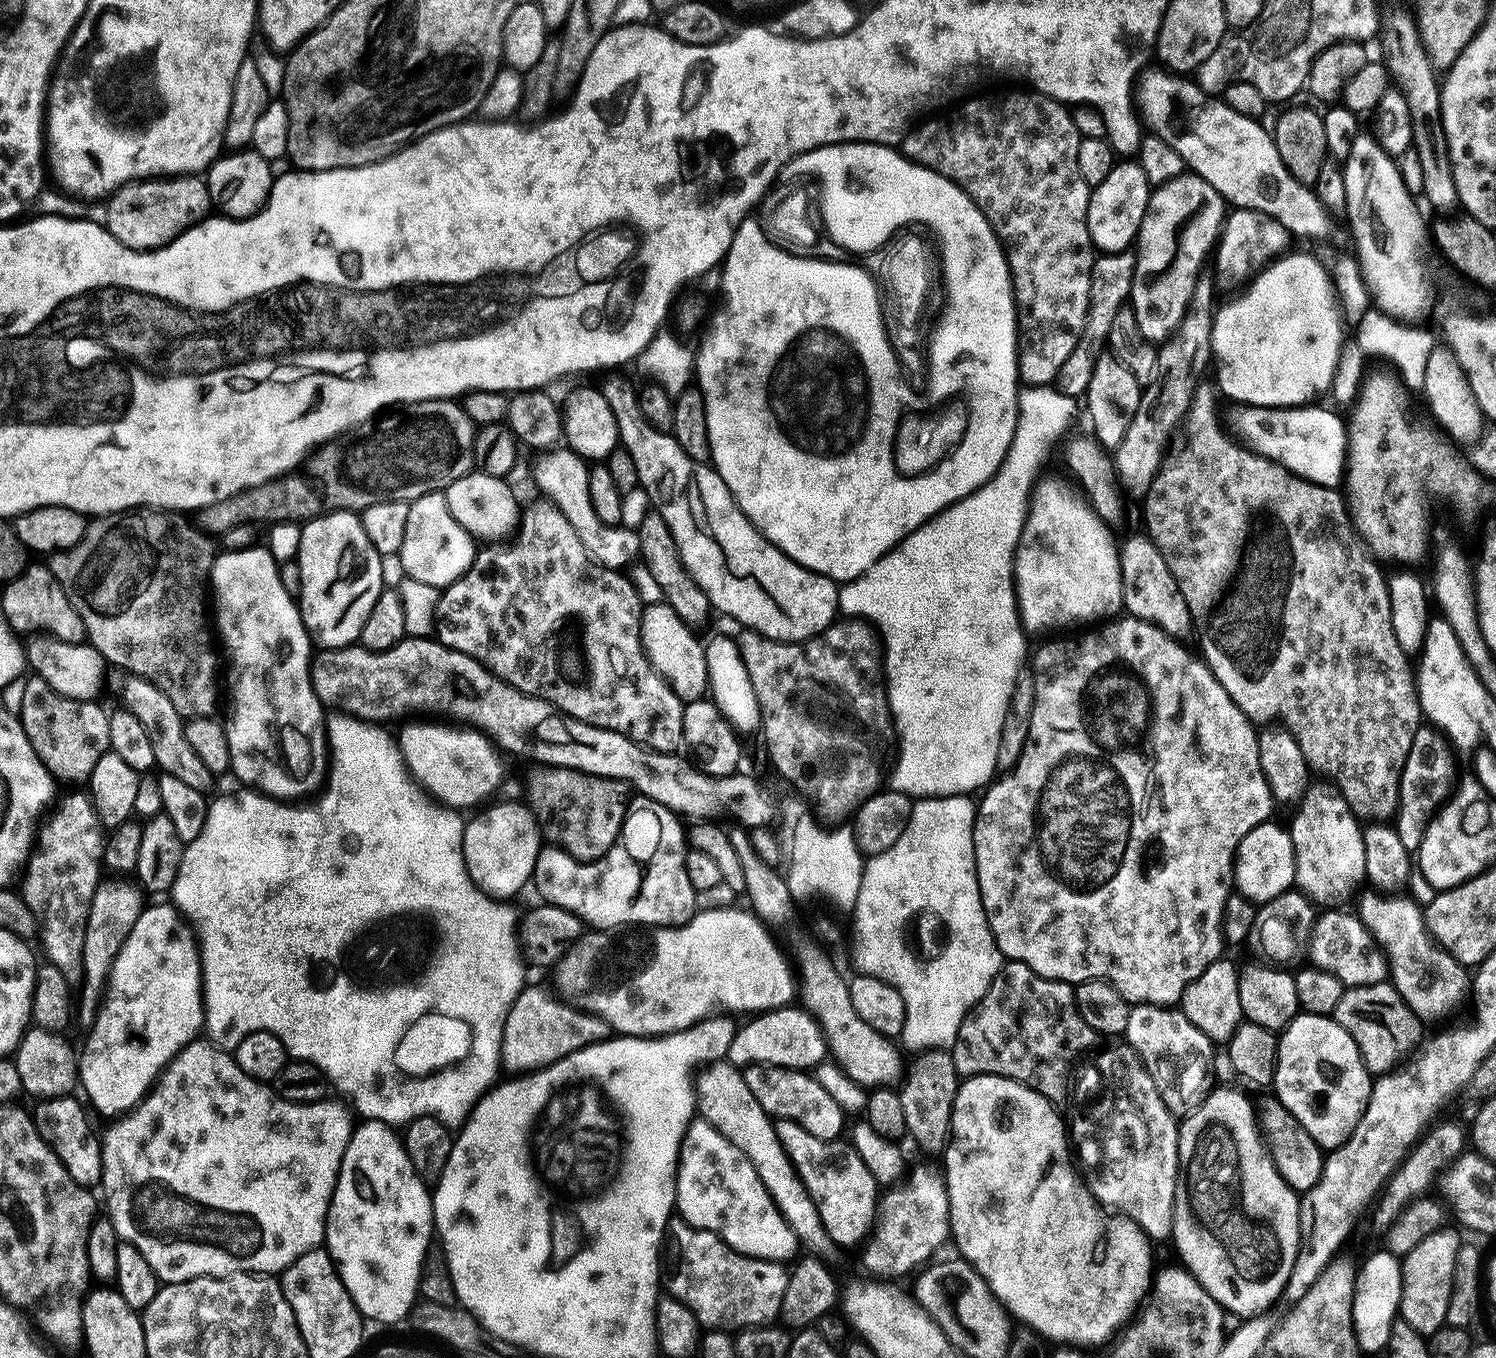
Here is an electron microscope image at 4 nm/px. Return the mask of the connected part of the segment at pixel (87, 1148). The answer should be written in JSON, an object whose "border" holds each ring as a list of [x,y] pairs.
{"border":[[[75,1095],[53,1096],[39,1101],[40,1104],[34,1108],[34,1119],[36,1129],[40,1137],[46,1141],[54,1150],[54,1154],[66,1166],[70,1178],[78,1182],[84,1188],[95,1189],[104,1178],[104,1154],[102,1151],[102,1140],[92,1129],[88,1116],[84,1113],[85,1105],[75,1100]]]}

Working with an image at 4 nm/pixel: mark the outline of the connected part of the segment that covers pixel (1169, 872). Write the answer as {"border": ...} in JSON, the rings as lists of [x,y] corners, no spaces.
{"border":[[[1125,615],[1125,616],[1124,616],[1124,617],[1123,617],[1123,619],[1124,619],[1124,620],[1120,620],[1120,619],[1121,619],[1121,618],[1116,618],[1116,619],[1113,619],[1113,620],[1112,620],[1112,621],[1111,621],[1111,622],[1104,622],[1104,623],[1101,623],[1101,624],[1100,624],[1100,625],[1099,625],[1099,626],[1096,626],[1096,627],[1093,627],[1093,628],[1092,628],[1092,629],[1091,629],[1091,630],[1088,630],[1088,631],[1092,631],[1092,630],[1093,630],[1093,632],[1088,632],[1088,633],[1086,633],[1086,634],[1085,634],[1085,636],[1080,636],[1080,637],[1078,637],[1078,638],[1077,638],[1077,640],[1052,640],[1052,641],[1050,641],[1050,642],[1049,642],[1049,644],[1044,644],[1044,645],[1042,645],[1042,646],[1041,646],[1041,648],[1040,648],[1040,649],[1038,649],[1038,650],[1037,650],[1037,652],[1036,652],[1036,657],[1034,657],[1034,658],[1033,658],[1033,660],[1032,660],[1032,672],[1033,672],[1033,674],[1032,674],[1032,673],[1031,673],[1031,676],[1030,676],[1030,679],[1031,679],[1031,681],[1032,681],[1032,685],[1033,685],[1033,686],[1034,686],[1034,706],[1033,706],[1033,707],[1032,707],[1032,713],[1031,713],[1031,714],[1030,714],[1030,730],[1029,730],[1029,731],[1028,731],[1028,737],[1027,737],[1027,738],[1026,738],[1026,742],[1025,742],[1025,743],[1024,743],[1024,749],[1023,749],[1023,750],[1022,750],[1022,754],[1021,754],[1021,755],[1020,755],[1020,757],[1019,757],[1019,758],[1018,758],[1018,762],[1017,762],[1017,763],[1016,763],[1016,767],[1015,767],[1015,768],[1013,768],[1013,769],[1011,769],[1011,771],[1009,771],[1009,772],[1008,772],[1008,773],[1007,773],[1007,774],[1004,774],[1004,775],[1001,775],[1001,776],[1000,776],[1000,777],[999,777],[999,779],[997,779],[997,780],[996,780],[996,781],[995,781],[995,782],[992,782],[992,783],[989,783],[989,784],[988,784],[988,785],[987,785],[987,788],[986,788],[986,791],[985,791],[985,792],[984,792],[984,793],[983,793],[983,795],[984,795],[984,794],[985,794],[985,796],[984,796],[984,797],[982,797],[982,798],[981,798],[981,797],[979,797],[979,800],[978,800],[978,807],[977,807],[977,810],[976,810],[976,821],[975,821],[975,822],[974,822],[974,858],[975,858],[975,859],[976,859],[976,873],[977,873],[977,874],[978,874],[978,886],[979,886],[979,887],[980,887],[980,893],[981,893],[981,894],[982,894],[982,906],[983,906],[983,907],[984,907],[984,909],[985,909],[985,910],[986,910],[986,918],[987,918],[987,919],[988,919],[988,925],[989,925],[989,926],[990,926],[990,930],[991,930],[991,931],[992,931],[992,933],[993,933],[993,934],[994,934],[994,942],[995,942],[995,943],[996,943],[996,945],[997,945],[997,946],[998,946],[998,950],[999,950],[999,951],[1000,951],[1000,953],[1002,953],[1002,954],[1003,954],[1003,956],[1004,956],[1004,958],[1005,958],[1005,961],[1009,961],[1009,960],[1020,960],[1020,961],[1022,961],[1022,962],[1023,962],[1023,964],[1025,964],[1025,965],[1026,965],[1026,966],[1030,966],[1030,970],[1034,970],[1034,971],[1035,971],[1035,972],[1037,972],[1037,973],[1038,973],[1038,974],[1039,974],[1039,976],[1041,976],[1041,977],[1042,977],[1042,978],[1046,978],[1046,979],[1047,979],[1047,980],[1061,980],[1061,981],[1062,981],[1062,982],[1066,982],[1066,983],[1067,983],[1067,984],[1071,984],[1071,985],[1073,985],[1073,986],[1075,986],[1075,985],[1077,985],[1077,984],[1081,984],[1081,983],[1082,983],[1082,982],[1086,982],[1086,981],[1087,981],[1087,980],[1107,980],[1107,981],[1108,981],[1108,983],[1110,983],[1110,984],[1112,984],[1112,985],[1113,985],[1113,986],[1114,986],[1114,990],[1118,990],[1118,994],[1122,994],[1122,998],[1123,998],[1123,999],[1124,999],[1124,1000],[1127,1000],[1127,1001],[1128,1001],[1128,1003],[1129,1003],[1129,1005],[1132,1005],[1132,1006],[1135,1006],[1135,1005],[1138,1005],[1138,1004],[1158,1004],[1158,1005],[1161,1005],[1161,1006],[1176,1006],[1176,1005],[1179,1005],[1179,1002],[1180,1002],[1180,999],[1181,999],[1181,998],[1182,998],[1182,994],[1183,994],[1183,993],[1184,993],[1184,991],[1185,991],[1185,990],[1186,990],[1186,986],[1190,986],[1190,982],[1194,982],[1194,978],[1198,978],[1198,974],[1202,974],[1202,970],[1206,970],[1206,966],[1210,966],[1210,965],[1211,965],[1211,964],[1212,964],[1212,963],[1214,963],[1214,962],[1215,962],[1215,960],[1219,960],[1219,959],[1221,959],[1221,956],[1222,956],[1222,952],[1220,952],[1220,947],[1222,947],[1222,946],[1223,946],[1223,947],[1225,947],[1225,944],[1226,944],[1226,941],[1225,941],[1225,939],[1224,939],[1224,937],[1223,937],[1223,935],[1222,935],[1222,925],[1223,925],[1223,922],[1224,922],[1224,907],[1225,907],[1225,906],[1226,906],[1226,898],[1227,898],[1227,897],[1228,897],[1228,896],[1230,896],[1230,895],[1233,895],[1233,892],[1234,892],[1234,865],[1235,865],[1235,862],[1236,862],[1236,851],[1237,851],[1237,850],[1238,850],[1238,846],[1239,846],[1239,845],[1240,845],[1240,843],[1241,843],[1241,842],[1242,842],[1242,838],[1246,838],[1246,834],[1250,834],[1250,830],[1254,830],[1254,826],[1258,826],[1258,825],[1259,825],[1259,824],[1262,824],[1262,823],[1265,823],[1265,821],[1267,821],[1267,820],[1268,820],[1268,819],[1269,819],[1269,817],[1271,817],[1271,816],[1268,816],[1268,815],[1270,815],[1270,814],[1271,814],[1271,812],[1272,812],[1272,807],[1274,807],[1274,801],[1273,801],[1273,799],[1272,799],[1272,791],[1271,791],[1271,790],[1270,790],[1270,786],[1269,786],[1269,785],[1268,785],[1268,783],[1267,783],[1267,782],[1266,782],[1266,778],[1265,778],[1265,777],[1264,777],[1264,775],[1263,775],[1263,774],[1262,774],[1262,762],[1261,762],[1261,761],[1260,761],[1260,755],[1259,755],[1259,754],[1258,754],[1258,742],[1257,742],[1257,741],[1256,741],[1256,738],[1257,738],[1257,735],[1258,735],[1258,732],[1257,732],[1257,729],[1256,729],[1256,728],[1255,728],[1255,727],[1254,727],[1254,724],[1253,724],[1253,721],[1251,721],[1251,720],[1249,720],[1249,718],[1248,718],[1248,715],[1246,715],[1246,714],[1245,714],[1245,713],[1244,713],[1244,712],[1243,712],[1243,711],[1242,711],[1242,710],[1241,710],[1241,709],[1240,709],[1240,707],[1238,707],[1238,706],[1237,706],[1237,704],[1236,704],[1236,703],[1234,703],[1234,702],[1233,702],[1233,700],[1232,700],[1232,699],[1231,699],[1231,698],[1230,698],[1230,694],[1226,694],[1226,690],[1225,690],[1225,689],[1224,689],[1224,688],[1223,688],[1223,686],[1221,686],[1221,685],[1220,685],[1220,684],[1219,684],[1219,682],[1218,682],[1218,681],[1217,681],[1217,680],[1216,680],[1216,676],[1215,676],[1215,675],[1214,675],[1214,674],[1213,674],[1213,673],[1212,673],[1212,672],[1211,672],[1211,670],[1210,670],[1210,669],[1209,669],[1209,668],[1208,668],[1208,666],[1207,666],[1207,664],[1205,664],[1205,663],[1203,663],[1203,662],[1201,662],[1201,661],[1200,661],[1200,660],[1199,660],[1199,659],[1197,659],[1197,657],[1196,657],[1196,660],[1197,660],[1197,661],[1196,661],[1196,660],[1195,660],[1195,658],[1194,658],[1194,657],[1192,657],[1192,656],[1191,656],[1191,654],[1190,654],[1190,653],[1188,653],[1188,652],[1187,652],[1187,650],[1186,650],[1186,649],[1184,649],[1184,648],[1183,648],[1183,646],[1182,646],[1182,645],[1180,645],[1180,643],[1181,643],[1181,641],[1180,641],[1180,640],[1179,640],[1179,639],[1177,639],[1177,637],[1175,637],[1175,636],[1167,636],[1167,634],[1166,634],[1166,633],[1164,633],[1164,631],[1163,631],[1163,630],[1162,630],[1162,629],[1160,629],[1160,628],[1159,628],[1159,627],[1158,627],[1158,625],[1157,625],[1157,624],[1151,624],[1151,623],[1150,623],[1150,622],[1146,622],[1146,621],[1145,621],[1145,620],[1137,620],[1137,619],[1136,619],[1136,617],[1134,617],[1134,616],[1129,616],[1129,615]]]}

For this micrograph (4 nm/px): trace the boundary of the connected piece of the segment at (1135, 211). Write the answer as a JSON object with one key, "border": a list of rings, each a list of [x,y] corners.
{"border":[[[1136,162],[1113,163],[1110,174],[1091,189],[1088,198],[1088,229],[1093,245],[1101,253],[1126,252],[1135,245],[1142,218],[1148,209],[1150,185]]]}

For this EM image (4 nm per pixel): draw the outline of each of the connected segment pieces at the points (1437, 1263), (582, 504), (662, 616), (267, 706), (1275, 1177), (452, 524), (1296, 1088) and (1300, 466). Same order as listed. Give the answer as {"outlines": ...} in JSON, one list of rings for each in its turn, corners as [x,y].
{"outlines":[[[[1441,1226],[1434,1234],[1422,1238],[1422,1242],[1414,1246],[1414,1250],[1402,1257],[1402,1294],[1398,1316],[1414,1326],[1414,1330],[1418,1330],[1422,1337],[1433,1336],[1437,1330],[1445,1327],[1446,1310],[1450,1306],[1452,1279],[1461,1243],[1462,1237],[1454,1229]]],[[[548,450],[543,453],[544,456],[536,464],[536,484],[541,488],[543,495],[551,500],[562,514],[574,526],[574,534],[582,542],[582,546],[588,551],[596,563],[601,564],[603,568],[614,568],[617,570],[627,569],[627,564],[637,559],[640,550],[640,538],[635,531],[632,532],[625,526],[614,524],[604,524],[594,514],[594,506],[590,502],[590,486],[588,485],[589,465],[583,456],[576,455],[571,450],[556,452],[557,450]]],[[[668,604],[643,605],[640,614],[640,641],[648,661],[652,663],[652,670],[657,672],[663,680],[674,690],[674,694],[682,702],[705,699],[709,691],[708,667],[704,644],[695,636],[693,629]]],[[[267,547],[240,548],[237,552],[221,551],[212,564],[210,577],[210,592],[216,595],[216,616],[214,612],[214,628],[224,639],[224,648],[232,652],[232,717],[226,720],[228,733],[228,749],[230,750],[230,772],[241,780],[241,785],[251,786],[259,790],[263,795],[273,798],[296,798],[292,796],[304,796],[312,792],[316,787],[321,787],[326,776],[326,708],[317,698],[312,689],[312,658],[314,644],[304,626],[304,619],[300,616],[297,601],[290,594],[286,594],[286,586],[280,581],[280,570],[277,560],[273,558]]],[[[1213,1087],[1211,1091],[1205,1095],[1204,1100],[1199,1104],[1196,1109],[1192,1111],[1188,1116],[1183,1117],[1179,1121],[1180,1124],[1180,1137],[1175,1137],[1174,1143],[1176,1146],[1176,1159],[1178,1161],[1178,1183],[1176,1185],[1176,1201],[1174,1202],[1174,1206],[1172,1207],[1172,1235],[1170,1237],[1171,1243],[1176,1243],[1176,1252],[1180,1255],[1179,1263],[1183,1265],[1183,1267],[1192,1275],[1192,1277],[1203,1286],[1204,1289],[1207,1290],[1208,1293],[1211,1294],[1212,1297],[1217,1300],[1224,1309],[1225,1313],[1231,1314],[1232,1312],[1236,1316],[1240,1316],[1239,1318],[1251,1318],[1253,1316],[1259,1316],[1261,1314],[1267,1313],[1269,1310],[1268,1307],[1271,1306],[1272,1303],[1275,1302],[1276,1299],[1281,1299],[1284,1296],[1284,1287],[1286,1286],[1286,1282],[1290,1278],[1290,1270],[1294,1270],[1294,1262],[1296,1261],[1296,1255],[1298,1254],[1298,1250],[1300,1249],[1300,1242],[1302,1239],[1302,1233],[1300,1231],[1300,1202],[1301,1197],[1298,1195],[1297,1189],[1292,1188],[1288,1185],[1287,1182],[1280,1176],[1279,1170],[1274,1166],[1274,1162],[1272,1161],[1272,1156],[1268,1153],[1268,1146],[1264,1142],[1263,1135],[1258,1127],[1258,1112],[1257,1109],[1252,1109],[1252,1104],[1247,1100],[1246,1097],[1243,1096],[1242,1093],[1239,1092],[1236,1088],[1216,1088]]],[[[443,491],[431,492],[411,501],[408,509],[410,515],[406,518],[406,535],[402,537],[398,553],[398,561],[404,567],[403,575],[443,590],[468,571],[475,560],[478,548],[474,537],[456,521],[454,514],[450,514]]],[[[1309,1012],[1298,1014],[1287,1028],[1279,1033],[1276,1046],[1276,1088],[1275,1099],[1314,1138],[1321,1149],[1331,1150],[1341,1148],[1354,1134],[1358,1122],[1368,1105],[1368,1099],[1372,1093],[1373,1077],[1370,1075],[1367,1066],[1362,1062],[1358,1046],[1354,1046],[1354,1038],[1338,1026],[1338,1022],[1332,1016],[1315,1016]]],[[[1301,406],[1298,408],[1253,408],[1245,407],[1240,416],[1240,432],[1249,440],[1251,451],[1257,456],[1265,456],[1275,464],[1309,480],[1321,484],[1323,488],[1339,489],[1342,477],[1346,472],[1346,453],[1348,450],[1348,434],[1345,421],[1339,420],[1328,408],[1312,408],[1316,406]]]]}

